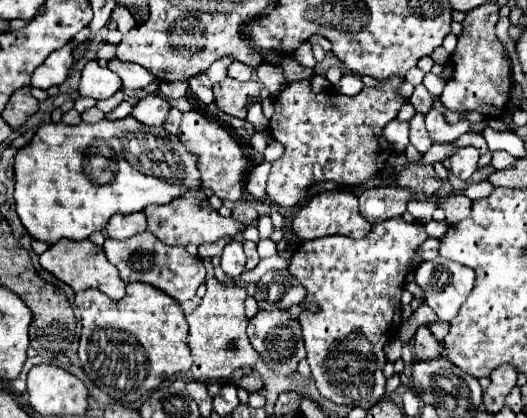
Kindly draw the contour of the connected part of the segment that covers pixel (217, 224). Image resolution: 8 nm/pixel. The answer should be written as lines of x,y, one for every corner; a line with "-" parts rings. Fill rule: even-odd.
194,189
184,193
184,197
170,201
168,205
154,205
154,207
146,207
144,209
146,219
148,219
148,231
154,233
156,237
160,237
160,241
164,241
166,245
180,245
180,247
188,247
188,245
202,245
202,243
212,243
218,241
220,237
234,237
238,233
244,233
246,225
234,221
232,217
222,217
218,215
216,209
212,209
212,205
208,203
208,195
202,189

